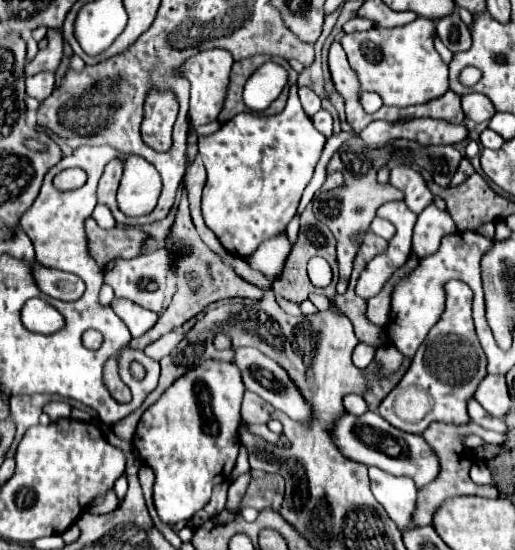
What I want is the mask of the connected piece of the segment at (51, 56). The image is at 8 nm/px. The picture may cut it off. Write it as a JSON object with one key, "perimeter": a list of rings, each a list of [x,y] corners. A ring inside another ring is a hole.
{"perimeter":[[[48,29],[48,47],[40,49],[32,61],[26,61],[26,69],[24,69],[26,77],[38,71],[56,71],[62,59],[62,43],[64,43],[62,33]]]}

